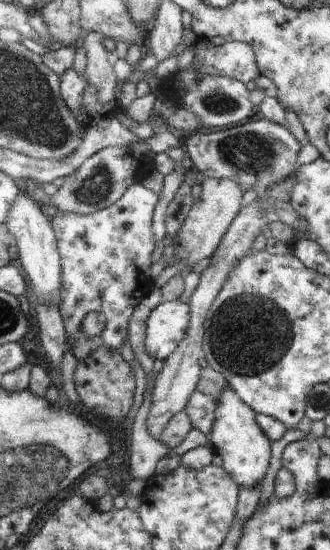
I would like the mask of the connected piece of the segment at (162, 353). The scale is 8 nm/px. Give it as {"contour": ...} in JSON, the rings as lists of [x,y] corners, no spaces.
{"contour":[[[162,301],[146,321],[145,350],[152,359],[165,361],[186,338],[191,321],[190,303]]]}

